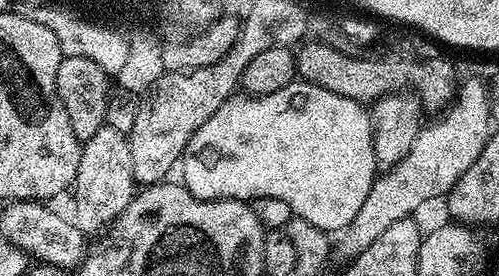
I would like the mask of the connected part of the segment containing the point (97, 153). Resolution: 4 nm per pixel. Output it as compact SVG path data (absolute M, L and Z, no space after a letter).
M106 125L83 143L79 173L71 191L72 194L77 194L75 223L83 232L101 231L120 219L135 194L131 149L125 133L117 132L113 125Z

